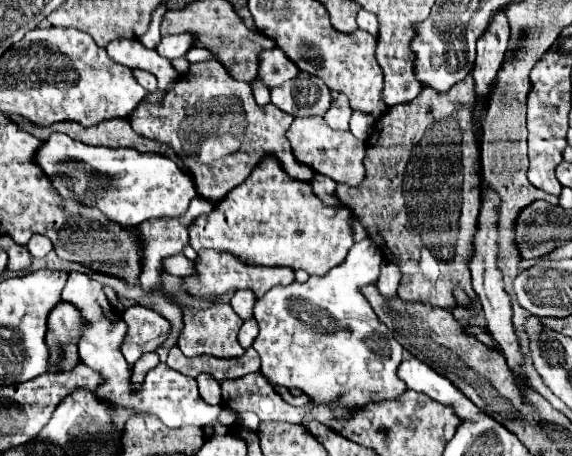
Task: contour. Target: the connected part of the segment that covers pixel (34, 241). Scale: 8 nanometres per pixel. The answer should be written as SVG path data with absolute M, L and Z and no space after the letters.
M32 235L32 239L28 241L26 247L28 247L32 257L46 257L52 251L52 243L44 235Z

